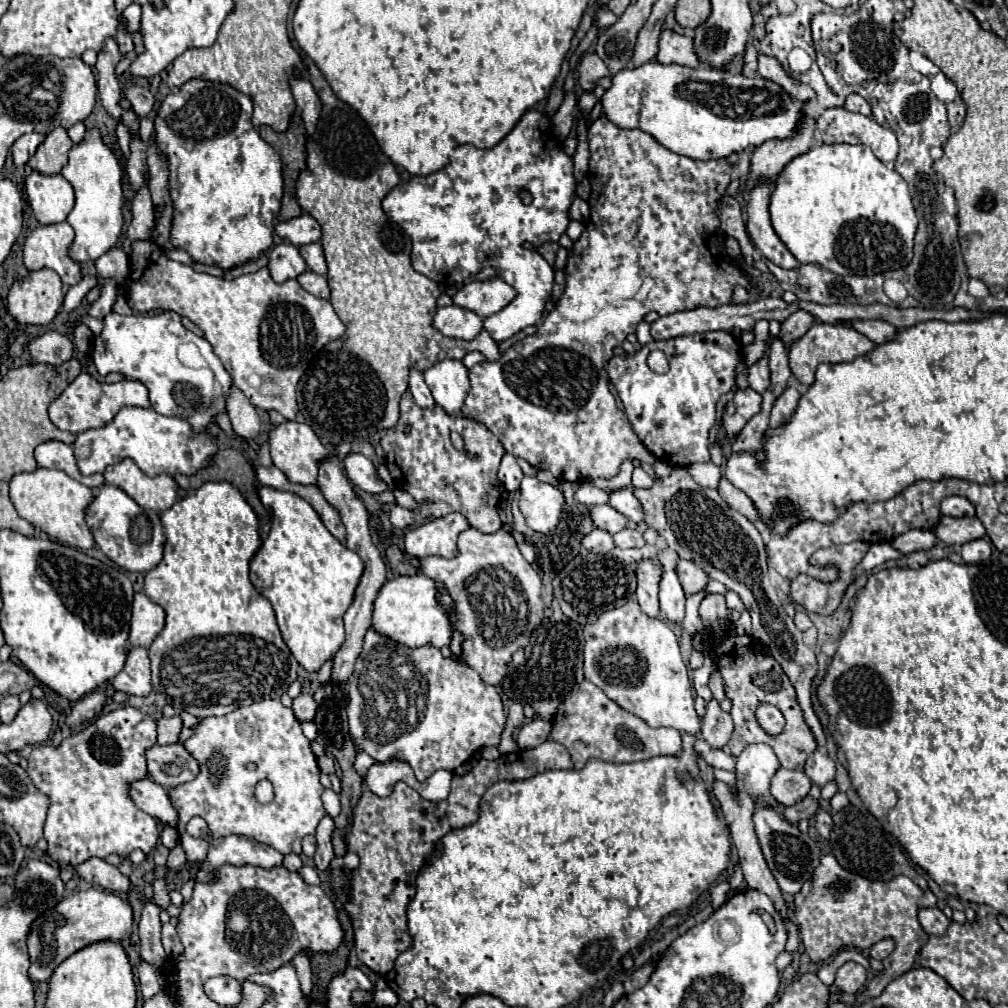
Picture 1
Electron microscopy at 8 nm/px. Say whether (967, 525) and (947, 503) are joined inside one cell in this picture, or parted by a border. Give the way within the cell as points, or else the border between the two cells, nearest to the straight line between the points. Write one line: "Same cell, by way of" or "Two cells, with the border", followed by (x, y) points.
Two cells, with the border (941, 516), (962, 517), (975, 515)

